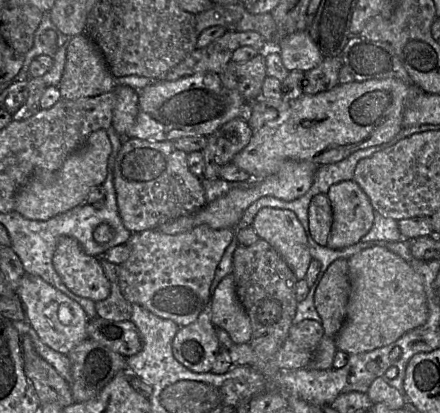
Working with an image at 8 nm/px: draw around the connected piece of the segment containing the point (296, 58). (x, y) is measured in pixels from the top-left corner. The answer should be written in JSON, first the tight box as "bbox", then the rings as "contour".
{"bbox":[279,31,324,71],"contour":[[[297,31],[283,38],[279,55],[288,71],[309,71],[324,59],[308,31]]]}

